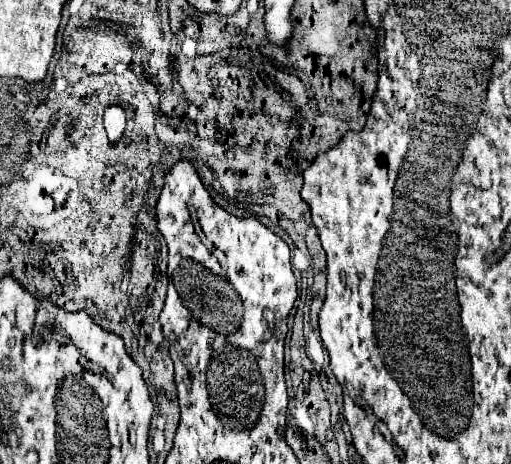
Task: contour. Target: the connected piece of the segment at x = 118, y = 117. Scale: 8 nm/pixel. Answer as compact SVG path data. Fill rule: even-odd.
M109 105L103 113L103 125L109 141L117 141L125 131L125 111L119 105Z

